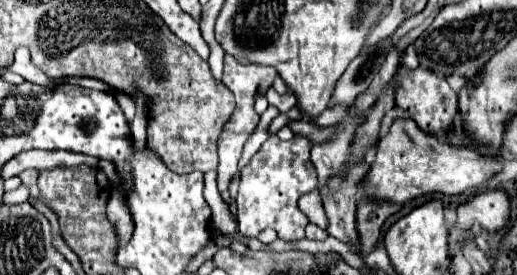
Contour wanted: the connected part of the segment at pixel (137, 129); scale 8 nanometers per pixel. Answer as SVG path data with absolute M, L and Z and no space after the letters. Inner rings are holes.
M135 114L135 120L131 122L131 134L135 140L135 146L141 150L145 148L145 138L147 138L147 116Z

